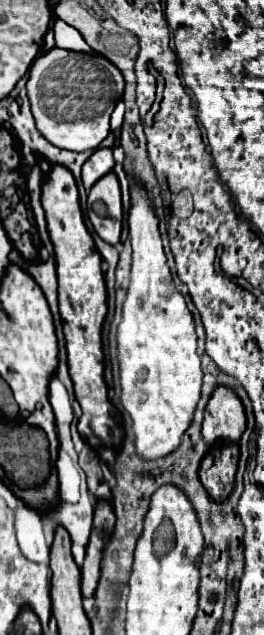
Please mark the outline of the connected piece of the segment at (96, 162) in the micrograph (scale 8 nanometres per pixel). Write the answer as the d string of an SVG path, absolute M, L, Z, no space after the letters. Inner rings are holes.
M96 149L90 159L82 165L82 183L86 187L86 191L90 191L90 187L104 177L106 173L110 173L114 169L114 157L112 157L112 149Z

